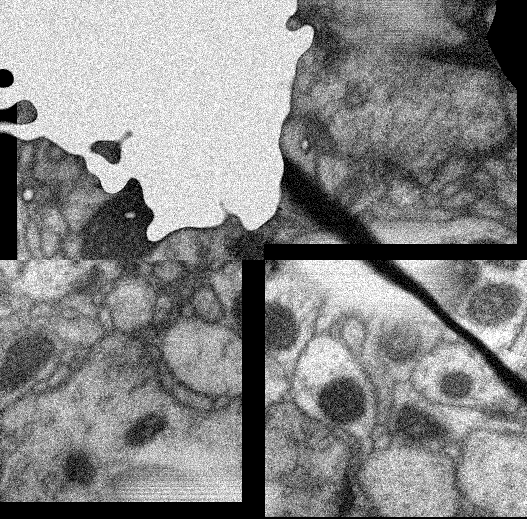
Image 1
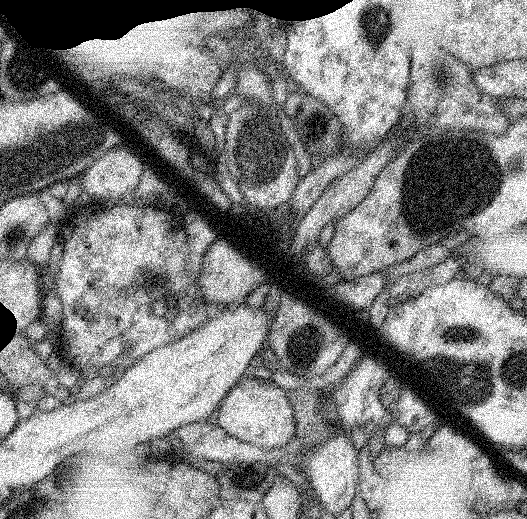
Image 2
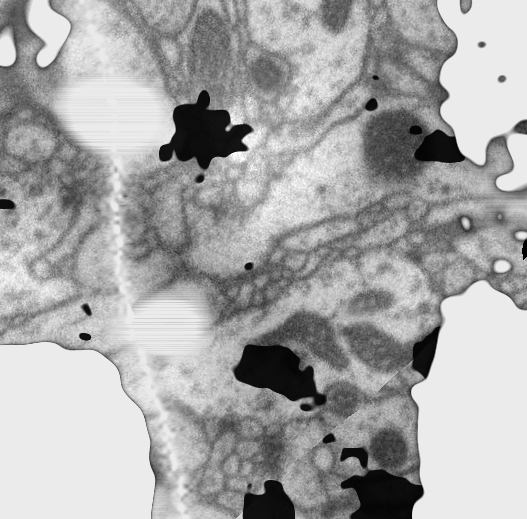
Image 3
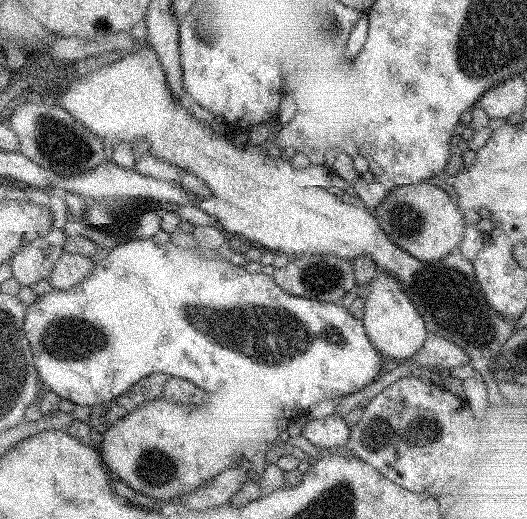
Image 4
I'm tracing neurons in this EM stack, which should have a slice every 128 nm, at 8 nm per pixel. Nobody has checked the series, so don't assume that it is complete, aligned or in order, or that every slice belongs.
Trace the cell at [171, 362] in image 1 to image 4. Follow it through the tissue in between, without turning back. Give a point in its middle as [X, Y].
[395, 328]

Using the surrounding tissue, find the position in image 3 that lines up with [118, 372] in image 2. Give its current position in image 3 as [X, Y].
[0, 329]

